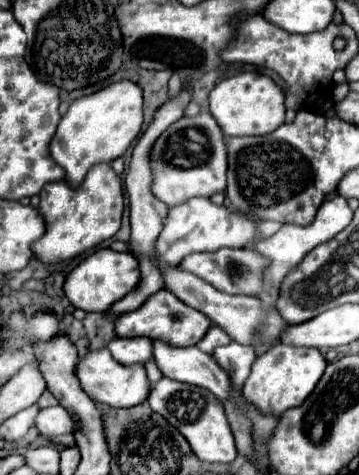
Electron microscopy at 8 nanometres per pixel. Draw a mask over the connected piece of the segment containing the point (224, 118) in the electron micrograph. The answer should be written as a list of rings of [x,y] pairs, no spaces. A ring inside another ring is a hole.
[[[242,72],[218,82],[210,92],[210,112],[226,136],[268,134],[284,124],[284,92],[266,74]]]

